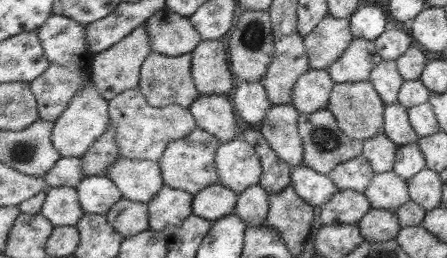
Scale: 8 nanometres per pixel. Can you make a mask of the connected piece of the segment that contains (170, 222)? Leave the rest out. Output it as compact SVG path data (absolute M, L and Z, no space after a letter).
M165 185L152 201L149 201L150 229L165 233L168 237L178 229L187 217L193 215L193 193Z

